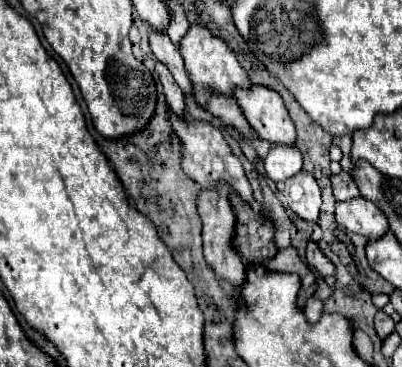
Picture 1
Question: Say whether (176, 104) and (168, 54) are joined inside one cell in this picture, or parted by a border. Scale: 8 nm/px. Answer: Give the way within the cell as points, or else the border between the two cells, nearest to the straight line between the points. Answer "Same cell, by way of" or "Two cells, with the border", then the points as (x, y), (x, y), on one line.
Two cells, with the border (157, 62), (163, 63), (163, 66), (170, 70), (175, 82), (185, 94)

